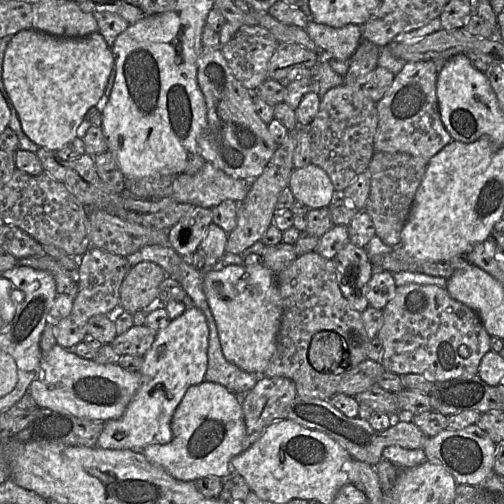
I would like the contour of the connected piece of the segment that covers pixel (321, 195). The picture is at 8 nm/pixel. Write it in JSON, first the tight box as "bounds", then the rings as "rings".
{"bounds":[289,164,339,209],"rings":[[[314,164],[294,169],[289,187],[295,200],[311,209],[328,207],[339,196],[328,174]]]}

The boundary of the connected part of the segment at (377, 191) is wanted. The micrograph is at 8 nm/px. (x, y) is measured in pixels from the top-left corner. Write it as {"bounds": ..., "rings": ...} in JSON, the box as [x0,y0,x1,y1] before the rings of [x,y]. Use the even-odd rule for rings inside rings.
{"bounds":[364,152,428,247],"rings":[[[374,152],[367,168],[371,178],[371,188],[364,211],[373,221],[376,236],[385,244],[392,247],[401,244],[401,232],[427,166],[428,163],[423,158],[407,153]]]}

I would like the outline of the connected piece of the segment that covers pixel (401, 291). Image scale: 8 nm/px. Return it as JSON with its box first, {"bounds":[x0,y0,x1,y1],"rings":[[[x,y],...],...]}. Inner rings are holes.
{"bounds":[377,285,491,383],"rings":[[[437,285],[398,286],[393,298],[382,310],[382,315],[383,323],[377,335],[382,344],[381,364],[385,370],[398,375],[420,374],[435,383],[472,377],[477,375],[482,357],[491,350],[491,336],[478,315]]]}

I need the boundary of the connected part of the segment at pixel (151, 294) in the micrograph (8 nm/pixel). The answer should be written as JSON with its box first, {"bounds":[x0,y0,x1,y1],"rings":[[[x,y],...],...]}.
{"bounds":[119,262,167,314],"rings":[[[141,262],[130,268],[120,287],[119,307],[133,314],[158,298],[159,286],[167,277],[153,262]]]}

